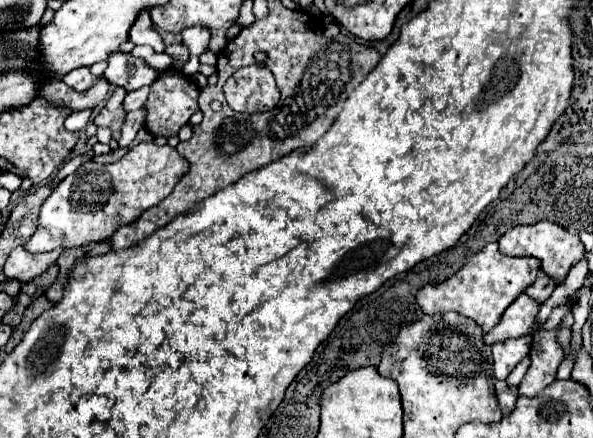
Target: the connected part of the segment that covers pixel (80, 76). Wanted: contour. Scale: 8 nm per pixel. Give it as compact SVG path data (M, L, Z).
M76 68L64 76L64 82L76 88L78 92L84 92L92 88L92 84L96 84L96 76L90 72L90 68Z

